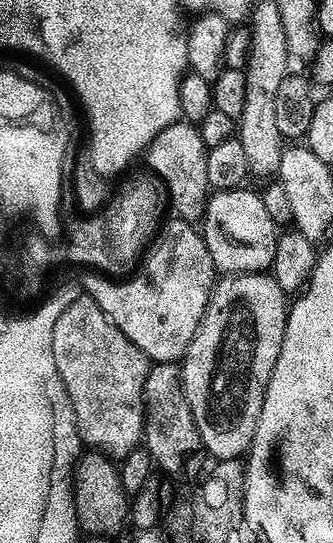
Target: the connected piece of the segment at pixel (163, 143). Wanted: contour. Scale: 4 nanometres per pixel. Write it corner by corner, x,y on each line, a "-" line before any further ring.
178,120
161,129
153,137
152,144
146,147
145,157
151,171
162,182
167,195
167,208
174,219
196,223
205,213
211,194
207,178
208,148
202,141
196,125
185,120

